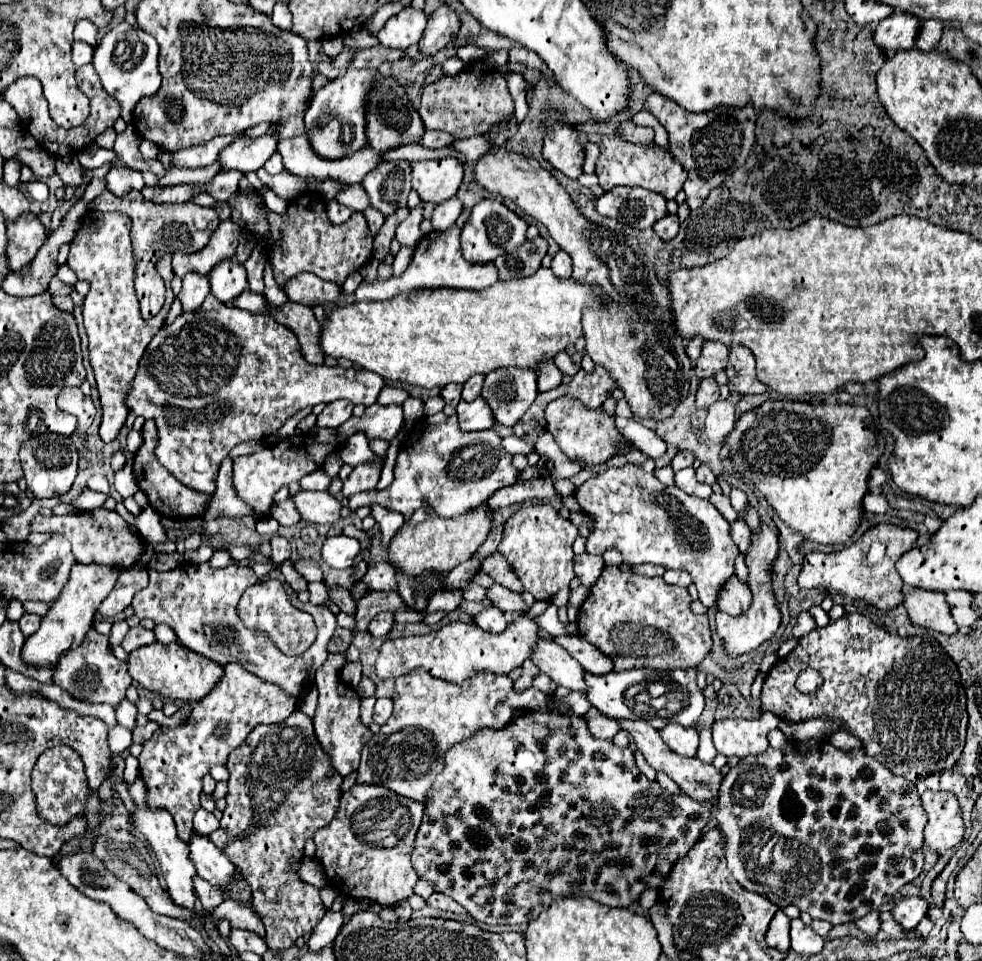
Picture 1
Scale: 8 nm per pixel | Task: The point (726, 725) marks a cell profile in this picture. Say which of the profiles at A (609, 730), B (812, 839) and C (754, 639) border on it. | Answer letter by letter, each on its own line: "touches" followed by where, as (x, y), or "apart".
A: apart
B: touches (755, 755)
C: apart

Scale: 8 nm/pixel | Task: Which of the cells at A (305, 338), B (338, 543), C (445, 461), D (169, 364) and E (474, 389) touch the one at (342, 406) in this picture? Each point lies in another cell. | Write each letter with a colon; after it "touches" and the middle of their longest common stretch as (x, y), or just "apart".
A: apart
B: apart
C: apart
D: touches (342, 399)
E: apart

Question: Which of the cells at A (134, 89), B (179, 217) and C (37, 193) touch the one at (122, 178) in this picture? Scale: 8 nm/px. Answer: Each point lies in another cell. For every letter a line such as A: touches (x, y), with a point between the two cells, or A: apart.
A: apart
B: touches (122, 195)
C: apart

